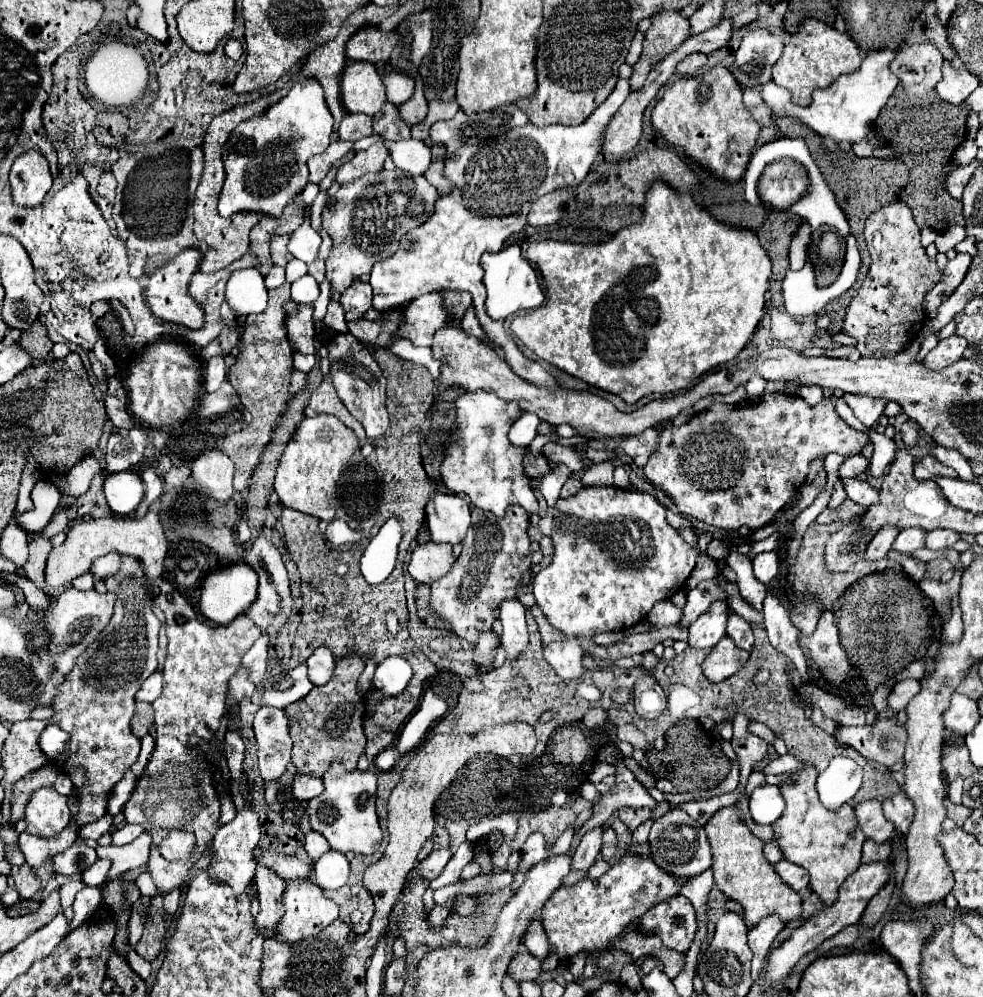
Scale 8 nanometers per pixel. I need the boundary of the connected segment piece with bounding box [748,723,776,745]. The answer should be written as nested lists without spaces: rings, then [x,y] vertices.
[[[750,723],[750,725],[748,725],[748,733],[766,739],[766,743],[770,743],[770,745],[772,745],[774,739],[776,739],[776,735],[774,735],[766,725],[760,725],[760,723]]]

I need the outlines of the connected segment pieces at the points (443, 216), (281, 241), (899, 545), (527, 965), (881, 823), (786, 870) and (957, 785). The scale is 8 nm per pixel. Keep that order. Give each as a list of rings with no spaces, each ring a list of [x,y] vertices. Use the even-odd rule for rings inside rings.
[[[620,79],[608,99],[580,125],[536,127],[526,123],[524,127],[516,127],[494,141],[482,143],[482,155],[480,145],[462,145],[444,167],[444,175],[456,185],[454,191],[438,199],[434,215],[424,225],[402,237],[400,247],[392,257],[372,267],[370,285],[374,291],[374,309],[380,313],[392,311],[434,291],[468,291],[488,341],[504,349],[504,359],[512,371],[526,381],[556,391],[556,379],[540,363],[522,355],[514,339],[504,331],[504,321],[492,321],[486,315],[486,289],[482,283],[484,269],[480,265],[480,257],[486,251],[498,253],[510,235],[524,229],[526,215],[538,197],[554,189],[578,187],[584,181],[600,151],[602,131],[626,101],[628,93],[628,79]]]
[[[274,235],[270,239],[270,253],[272,253],[274,265],[286,267],[286,263],[292,259],[292,253],[288,251],[288,241],[290,241],[290,235]]]
[[[910,527],[910,529],[902,529],[896,537],[896,541],[892,543],[892,549],[894,551],[900,551],[900,553],[914,553],[916,549],[922,549],[924,547],[924,537],[926,537],[926,531],[918,529],[918,527]]]
[[[522,953],[516,959],[512,959],[508,967],[508,975],[514,981],[534,981],[540,975],[540,965],[542,961],[538,961],[536,957],[532,957],[530,953]]]
[[[864,801],[854,807],[858,827],[864,831],[866,839],[872,839],[874,843],[884,843],[892,831],[894,825],[884,817],[880,801]]]
[[[782,859],[782,861],[778,861],[778,863],[774,865],[774,869],[776,869],[776,873],[778,873],[792,889],[800,891],[800,889],[808,887],[808,873],[806,873],[806,869],[802,869],[800,865]]]
[[[958,777],[956,781],[950,783],[950,787],[948,787],[948,799],[952,803],[960,803],[962,801],[962,783],[964,783],[964,777]]]

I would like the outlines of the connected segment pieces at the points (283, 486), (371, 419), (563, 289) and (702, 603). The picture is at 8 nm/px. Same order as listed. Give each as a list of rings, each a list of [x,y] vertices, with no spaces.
[[[318,415],[314,419],[306,417],[288,441],[276,467],[274,491],[278,493],[280,503],[316,519],[332,521],[338,505],[338,477],[358,447],[358,437],[334,415]]]
[[[340,333],[326,345],[328,349],[328,359],[330,359],[330,375],[334,381],[334,387],[338,391],[340,401],[344,407],[364,425],[368,439],[378,439],[386,433],[388,429],[388,411],[386,411],[386,379],[372,357],[370,349],[356,341],[350,333]]]
[[[662,181],[652,183],[652,187],[648,189],[642,223],[620,229],[620,233],[616,233],[608,243],[578,245],[578,243],[566,243],[566,241],[534,241],[526,249],[526,259],[530,263],[536,263],[536,267],[540,269],[546,301],[538,309],[534,309],[526,315],[514,317],[512,325],[510,325],[512,333],[528,349],[532,349],[540,359],[544,359],[552,367],[562,369],[602,391],[620,395],[628,405],[634,405],[638,399],[642,399],[644,395],[650,395],[650,393],[674,393],[680,389],[688,389],[700,379],[702,373],[706,373],[726,361],[732,361],[744,349],[744,345],[750,341],[758,321],[764,315],[764,293],[768,289],[768,279],[770,279],[770,257],[762,249],[762,245],[754,233],[718,223],[708,211],[704,211],[700,205],[696,205],[690,195],[684,195],[684,193],[678,195],[672,187],[668,187]]]
[[[714,579],[698,583],[696,589],[688,591],[688,603],[682,609],[682,619],[678,625],[688,629],[696,621],[696,617],[704,613],[710,607],[710,603],[716,599],[728,599],[728,597],[726,597],[726,591]]]

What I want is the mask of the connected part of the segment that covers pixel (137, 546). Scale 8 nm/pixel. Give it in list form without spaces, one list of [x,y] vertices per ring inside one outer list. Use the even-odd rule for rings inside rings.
[[[148,511],[144,519],[122,519],[122,517],[106,517],[106,519],[94,519],[94,521],[82,521],[76,523],[66,537],[66,543],[60,547],[54,547],[48,555],[44,577],[46,583],[54,589],[70,587],[70,583],[90,571],[90,563],[98,557],[108,555],[110,551],[120,551],[122,555],[134,555],[136,559],[144,561],[148,577],[156,579],[162,575],[162,563],[168,551],[166,537],[162,531],[162,525],[154,511]]]

